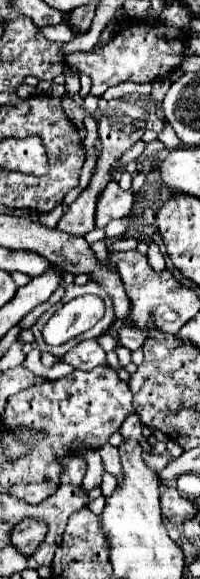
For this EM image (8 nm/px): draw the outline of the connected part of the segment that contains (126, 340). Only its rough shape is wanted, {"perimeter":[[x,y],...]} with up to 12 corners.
{"perimeter":[[120,326],[118,340],[128,350],[138,350],[146,336],[130,326]]}

